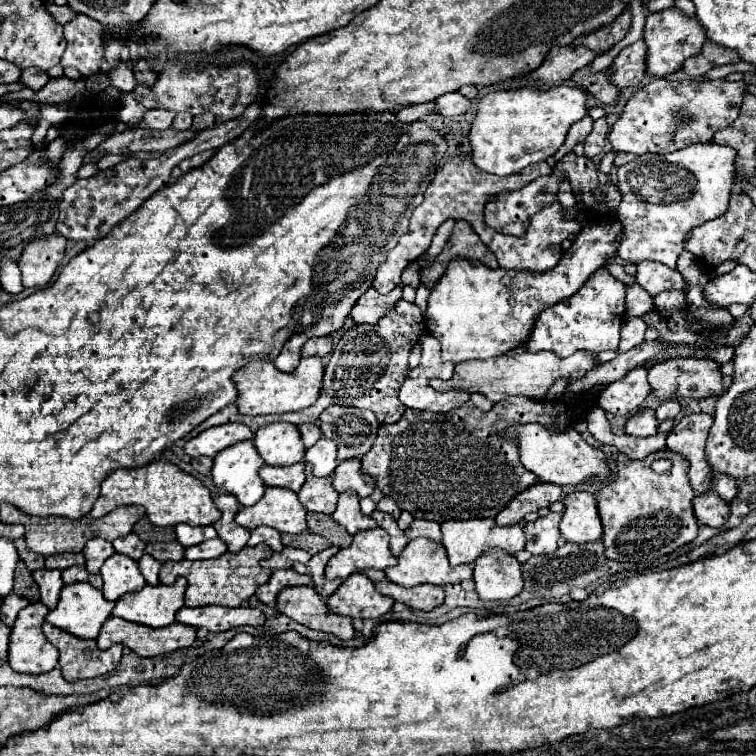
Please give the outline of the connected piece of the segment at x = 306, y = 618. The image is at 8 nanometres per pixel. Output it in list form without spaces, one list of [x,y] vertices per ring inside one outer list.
[[[299,586],[299,588],[287,588],[279,592],[277,598],[277,610],[291,620],[319,630],[319,632],[331,632],[343,640],[351,640],[355,636],[355,628],[351,624],[351,618],[339,616],[329,612],[323,598],[315,594],[313,586]]]

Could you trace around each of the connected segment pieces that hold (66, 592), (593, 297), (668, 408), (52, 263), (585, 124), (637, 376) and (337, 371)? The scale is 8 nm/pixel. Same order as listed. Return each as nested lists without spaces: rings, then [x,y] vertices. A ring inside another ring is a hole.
[[[75,582],[63,586],[57,608],[51,610],[45,620],[77,638],[97,638],[113,606],[115,604],[105,600],[101,590],[89,582]]]
[[[605,266],[599,268],[585,282],[583,290],[555,304],[555,308],[547,308],[547,312],[539,316],[525,348],[529,352],[551,350],[559,358],[571,356],[577,350],[589,350],[595,354],[605,350],[617,350],[619,332],[625,318],[625,294],[627,294],[627,286],[615,276],[611,276],[611,272]]]
[[[669,400],[669,402],[663,402],[657,410],[655,410],[655,414],[657,414],[657,422],[665,422],[665,420],[669,420],[669,418],[675,418],[677,414],[679,414],[679,402],[677,400]]]
[[[51,234],[25,246],[17,262],[25,288],[43,288],[51,282],[57,266],[65,258],[65,242],[67,240],[63,236]]]
[[[587,114],[585,118],[581,118],[581,120],[577,120],[577,122],[569,128],[569,132],[567,132],[567,138],[565,138],[563,146],[557,150],[557,154],[555,154],[553,158],[559,162],[567,152],[571,152],[571,150],[573,150],[573,146],[575,146],[577,142],[583,142],[583,140],[587,138],[587,134],[591,132],[591,126],[593,126],[593,120],[591,120],[591,116],[589,116],[589,114]]]
[[[633,368],[631,372],[627,372],[625,378],[609,384],[599,394],[599,406],[615,416],[625,416],[639,410],[649,392],[651,390],[647,386],[647,370]]]
[[[397,300],[377,324],[353,324],[349,330],[341,332],[341,338],[333,346],[325,366],[323,390],[335,404],[371,410],[381,424],[397,422],[405,412],[399,400],[399,388],[409,372],[407,358],[423,332],[425,322],[421,310],[405,300]]]

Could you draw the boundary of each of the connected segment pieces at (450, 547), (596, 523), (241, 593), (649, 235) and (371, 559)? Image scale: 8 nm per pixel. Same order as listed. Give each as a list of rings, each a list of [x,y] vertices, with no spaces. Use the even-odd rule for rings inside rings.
[[[475,518],[475,520],[447,520],[441,524],[441,534],[443,534],[443,546],[447,550],[449,556],[449,564],[457,566],[457,564],[471,564],[475,562],[475,558],[479,558],[483,552],[497,548],[503,550],[507,554],[517,554],[521,550],[525,550],[525,536],[523,536],[523,528],[519,524],[515,526],[497,526],[491,518]]]
[[[573,492],[565,496],[565,514],[561,520],[561,536],[567,542],[585,544],[601,540],[601,518],[597,500],[589,492]]]
[[[257,544],[255,548],[245,546],[237,554],[225,552],[223,556],[213,558],[213,560],[195,560],[195,562],[191,562],[191,560],[179,560],[179,562],[167,560],[161,566],[159,580],[163,584],[173,584],[177,576],[185,576],[187,582],[189,582],[187,592],[185,592],[185,606],[197,608],[197,606],[217,604],[217,606],[237,608],[237,606],[243,606],[243,602],[247,602],[255,594],[257,578],[259,578],[261,570],[263,570],[259,566],[259,562],[263,558],[267,558],[267,556],[271,556],[271,548],[263,546],[263,544]]]
[[[707,142],[691,144],[671,154],[643,154],[621,166],[617,172],[617,188],[623,198],[617,208],[617,220],[623,230],[623,240],[617,254],[633,264],[655,260],[675,268],[686,237],[699,226],[699,220],[689,212],[701,212],[701,224],[725,214],[735,186],[735,156],[731,146]],[[671,198],[685,200],[669,202]]]
[[[371,528],[357,532],[349,548],[339,550],[325,568],[325,576],[329,580],[349,578],[353,572],[361,568],[377,568],[385,570],[395,566],[395,556],[389,552],[389,538],[383,528]]]

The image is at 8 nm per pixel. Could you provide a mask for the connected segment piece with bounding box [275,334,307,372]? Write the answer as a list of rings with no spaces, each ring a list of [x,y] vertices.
[[[293,334],[291,340],[285,342],[283,350],[275,358],[275,366],[279,366],[279,370],[283,370],[283,372],[295,370],[297,364],[299,364],[299,360],[301,360],[301,346],[305,342],[307,342],[307,336],[305,334]]]

